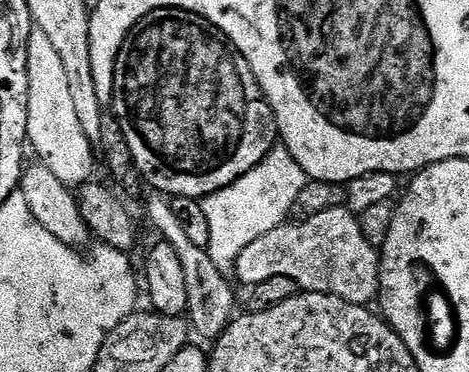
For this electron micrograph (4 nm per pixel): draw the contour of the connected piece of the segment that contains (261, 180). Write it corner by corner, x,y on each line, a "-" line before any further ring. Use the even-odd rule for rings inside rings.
279,144
264,156
259,166
245,172
245,176
223,190
202,199
205,220
209,220
211,258
219,258
219,254
223,254
223,258
231,258
236,262
241,252
245,252
245,248
253,244
253,240
284,225
293,208
293,200
301,196
301,188
305,188
308,180
301,164
293,160
286,146

